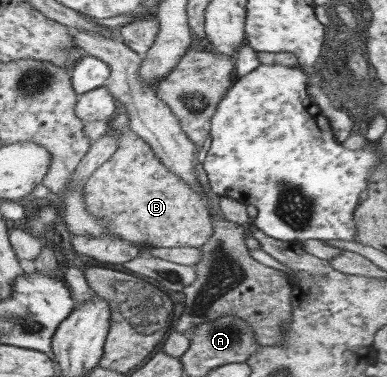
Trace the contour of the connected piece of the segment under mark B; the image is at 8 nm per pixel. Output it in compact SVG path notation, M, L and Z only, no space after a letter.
M127 112L109 120L109 131L117 136L117 149L85 182L87 211L103 219L111 234L132 243L157 248L203 246L213 234L213 220L206 203L187 182L165 168L153 148L133 132L129 121Z

